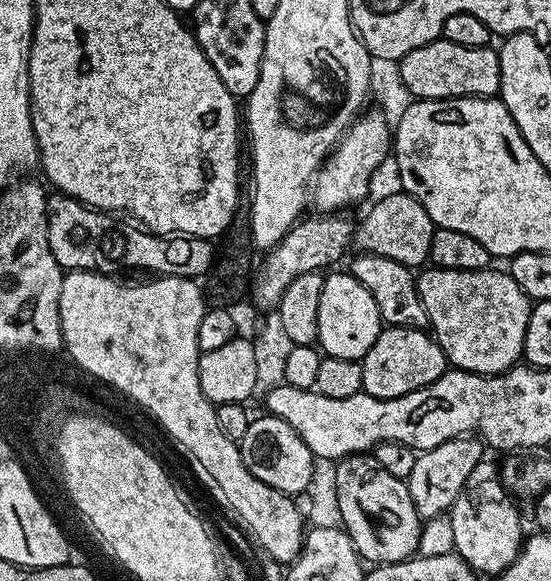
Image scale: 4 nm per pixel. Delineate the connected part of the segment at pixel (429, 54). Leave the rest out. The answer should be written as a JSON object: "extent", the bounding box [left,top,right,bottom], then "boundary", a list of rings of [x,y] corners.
{"extent":[398,37,501,99],"boundary":[[[438,37],[421,48],[413,48],[398,61],[401,77],[412,99],[421,98],[490,98],[498,95],[501,84],[499,51],[491,46],[461,48],[448,38]]]}

